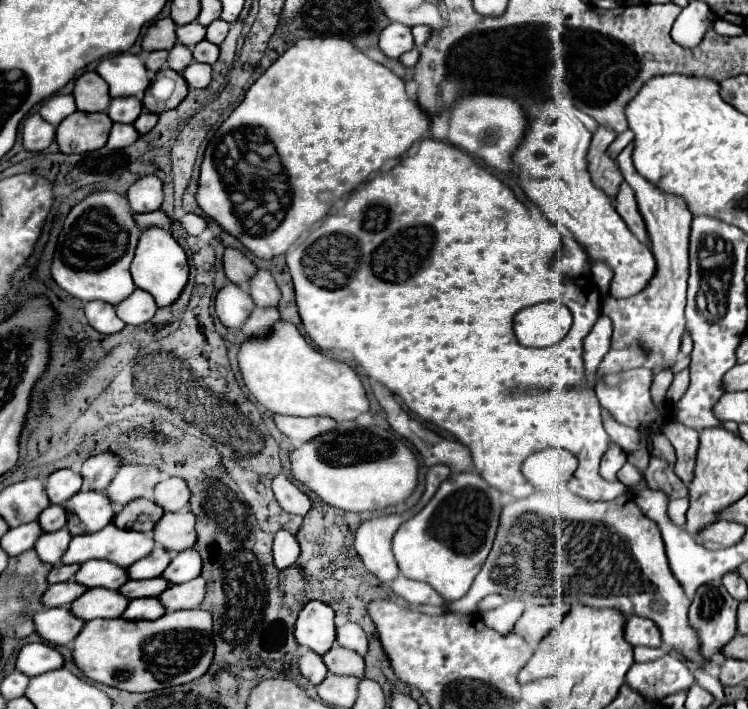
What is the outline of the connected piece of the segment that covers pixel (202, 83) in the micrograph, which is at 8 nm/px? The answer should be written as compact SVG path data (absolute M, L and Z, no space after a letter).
M194 60L192 64L188 64L188 68L182 72L182 76L186 78L186 82L188 82L190 88L206 88L210 84L212 66Z

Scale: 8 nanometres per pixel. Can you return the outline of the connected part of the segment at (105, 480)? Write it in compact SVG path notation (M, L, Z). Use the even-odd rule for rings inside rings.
M104 452L88 458L80 470L84 478L82 490L98 490L98 492L106 490L122 466L124 466L124 460L112 452Z

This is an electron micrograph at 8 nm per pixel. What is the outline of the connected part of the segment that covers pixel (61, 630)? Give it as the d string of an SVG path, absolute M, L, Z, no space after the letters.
M44 608L34 616L36 632L52 646L66 646L80 634L84 620L72 614L70 608Z

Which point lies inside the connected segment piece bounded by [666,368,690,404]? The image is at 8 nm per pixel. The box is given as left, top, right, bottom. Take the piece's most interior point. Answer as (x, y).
(678, 387)

